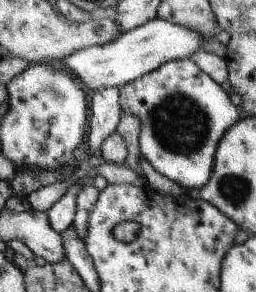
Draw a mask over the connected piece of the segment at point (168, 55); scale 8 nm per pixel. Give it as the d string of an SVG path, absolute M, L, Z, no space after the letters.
M157 16L149 22L131 29L113 43L90 46L75 51L70 57L57 62L59 66L74 72L94 92L109 87L121 88L135 79L157 71L171 61L191 59L205 44L204 36L195 29L175 24Z

